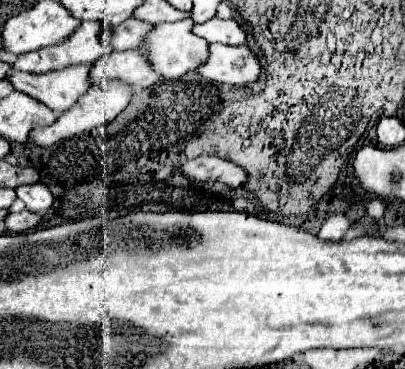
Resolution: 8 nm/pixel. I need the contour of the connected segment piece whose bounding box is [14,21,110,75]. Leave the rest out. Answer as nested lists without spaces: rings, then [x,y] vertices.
[[[84,21],[78,31],[66,39],[64,43],[38,49],[34,53],[22,53],[14,61],[14,69],[26,71],[26,73],[48,73],[58,71],[70,65],[84,65],[84,63],[96,63],[98,57],[102,57],[106,51],[110,51],[102,39],[102,23]]]

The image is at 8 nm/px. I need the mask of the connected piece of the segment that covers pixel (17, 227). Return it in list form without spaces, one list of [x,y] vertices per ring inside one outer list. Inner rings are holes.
[[[18,211],[18,213],[8,213],[6,219],[4,219],[4,225],[10,233],[24,233],[32,227],[36,227],[40,223],[40,215],[34,215],[30,211]]]

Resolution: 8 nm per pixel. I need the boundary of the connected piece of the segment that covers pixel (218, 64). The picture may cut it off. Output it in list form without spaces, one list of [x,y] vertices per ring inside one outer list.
[[[210,45],[210,55],[198,73],[206,79],[232,83],[232,85],[248,85],[258,79],[260,63],[256,55],[246,47],[230,47],[230,45]]]

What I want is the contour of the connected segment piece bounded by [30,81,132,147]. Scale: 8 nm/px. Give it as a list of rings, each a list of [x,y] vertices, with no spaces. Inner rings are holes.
[[[116,81],[116,83],[110,83],[110,85],[104,85],[104,87],[90,87],[78,101],[72,109],[64,111],[52,125],[46,125],[46,127],[36,127],[32,133],[30,133],[30,143],[38,145],[38,147],[50,147],[54,145],[56,141],[60,139],[68,139],[68,137],[74,137],[76,133],[82,133],[82,131],[88,131],[88,129],[94,129],[98,125],[104,125],[108,121],[112,121],[120,111],[124,111],[124,107],[130,103],[130,97],[132,97],[132,91],[126,83],[122,81]]]

